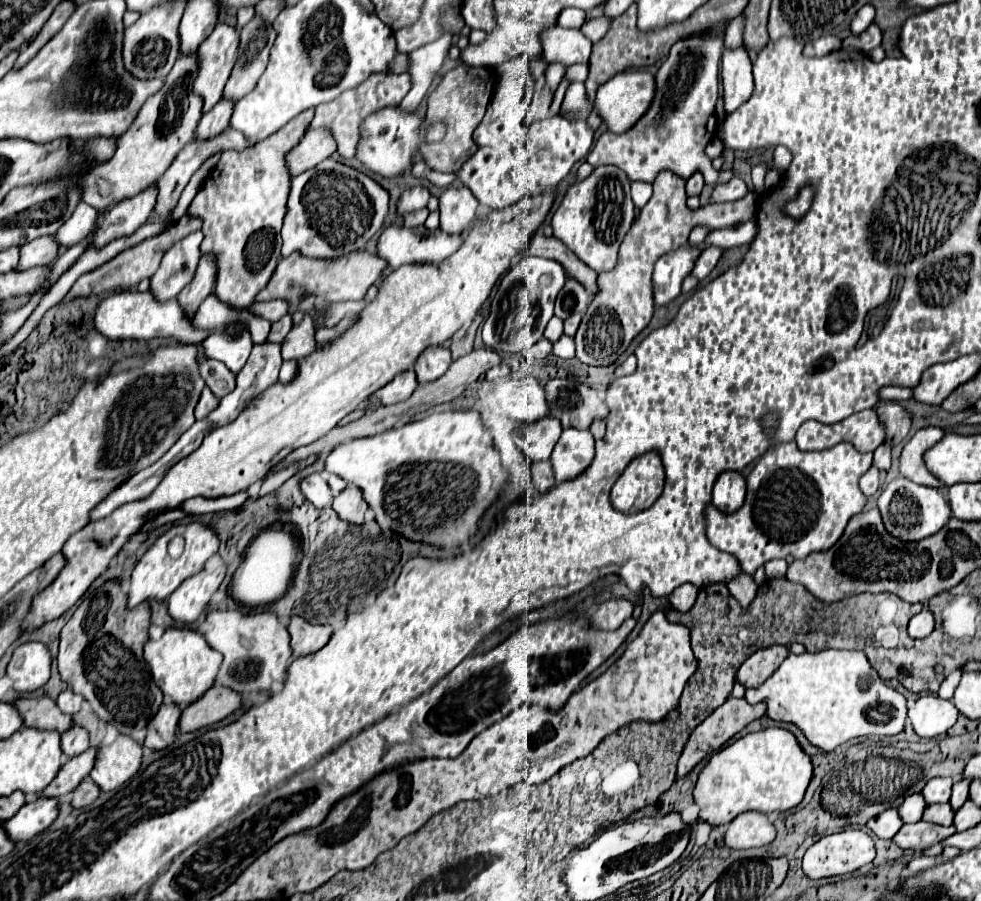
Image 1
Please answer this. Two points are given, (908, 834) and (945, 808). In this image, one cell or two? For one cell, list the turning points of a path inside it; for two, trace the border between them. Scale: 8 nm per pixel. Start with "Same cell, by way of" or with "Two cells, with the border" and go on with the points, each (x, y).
Two cells, with the border (922, 820), (929, 823), (942, 825), (945, 827), (948, 827), (949, 825), (953, 824)

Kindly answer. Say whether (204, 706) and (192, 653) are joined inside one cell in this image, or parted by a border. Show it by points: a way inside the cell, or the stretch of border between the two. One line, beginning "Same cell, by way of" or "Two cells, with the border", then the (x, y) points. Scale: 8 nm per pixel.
Two cells, with the border (182, 710), (185, 707), (187, 707), (187, 705), (190, 705), (191, 703), (197, 701), (199, 697), (204, 696), (205, 691), (208, 691), (214, 684)

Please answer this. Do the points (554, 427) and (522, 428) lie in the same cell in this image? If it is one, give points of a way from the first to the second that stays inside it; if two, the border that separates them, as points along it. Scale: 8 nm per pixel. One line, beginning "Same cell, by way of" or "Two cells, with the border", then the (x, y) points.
Same cell, by way of (552, 425)

